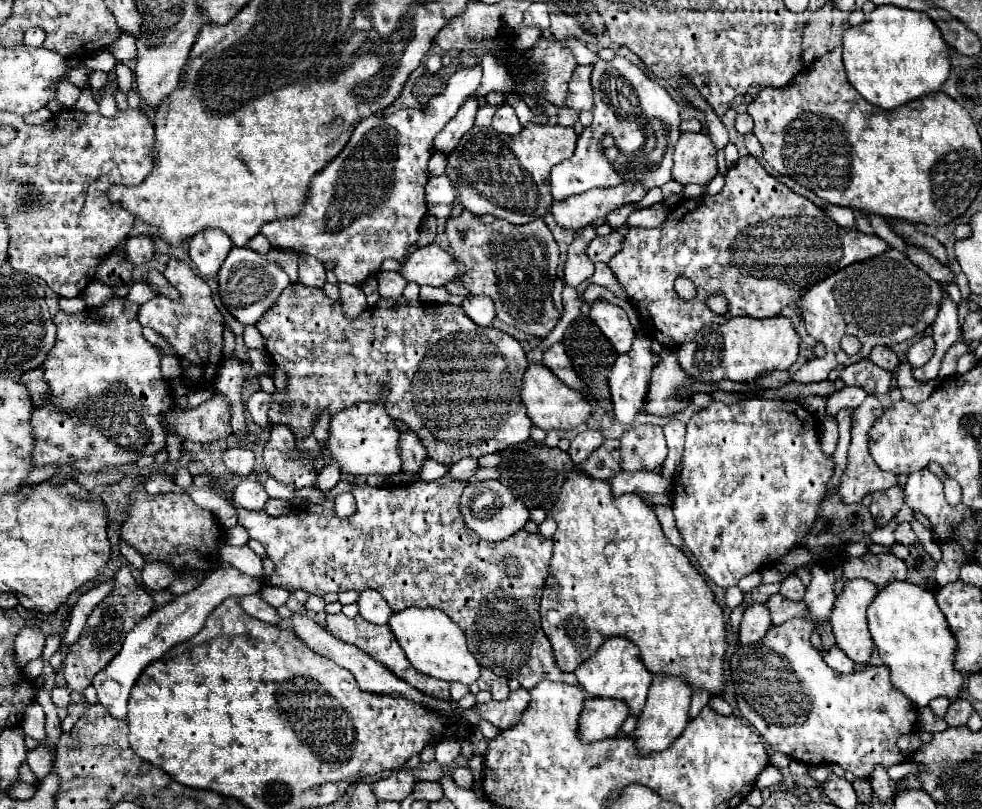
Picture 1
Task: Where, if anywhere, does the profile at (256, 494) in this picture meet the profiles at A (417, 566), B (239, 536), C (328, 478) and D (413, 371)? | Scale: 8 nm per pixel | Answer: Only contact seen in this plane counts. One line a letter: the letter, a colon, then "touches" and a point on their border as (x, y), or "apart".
A: touches (240, 505)
B: apart
C: apart
D: apart

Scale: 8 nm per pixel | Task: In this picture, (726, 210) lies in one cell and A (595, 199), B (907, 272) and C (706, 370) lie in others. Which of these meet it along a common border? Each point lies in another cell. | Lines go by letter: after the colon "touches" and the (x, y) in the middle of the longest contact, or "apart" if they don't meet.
A: apart
B: touches (840, 269)
C: touches (725, 322)

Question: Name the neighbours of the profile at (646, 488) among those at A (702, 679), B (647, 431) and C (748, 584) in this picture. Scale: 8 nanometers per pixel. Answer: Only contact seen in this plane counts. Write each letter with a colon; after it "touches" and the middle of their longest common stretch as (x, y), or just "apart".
A: touches (627, 493)
B: touches (639, 470)
C: apart

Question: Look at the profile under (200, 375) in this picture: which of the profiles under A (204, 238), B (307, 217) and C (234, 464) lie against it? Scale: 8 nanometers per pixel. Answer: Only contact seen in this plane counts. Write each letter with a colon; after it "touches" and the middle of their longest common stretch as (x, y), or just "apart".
A: touches (196, 271)
B: apart
C: apart

